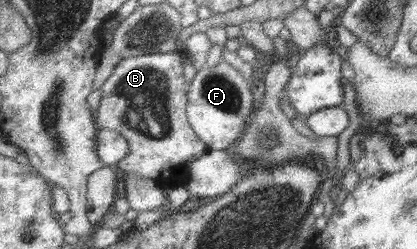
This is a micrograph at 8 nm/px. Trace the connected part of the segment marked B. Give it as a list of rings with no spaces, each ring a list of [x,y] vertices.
[[[178,51],[124,58],[102,86],[102,100],[95,113],[95,122],[98,130],[114,129],[130,141],[130,154],[117,164],[126,173],[134,172],[148,179],[170,180],[174,178],[174,170],[180,172],[186,168],[186,164],[191,164],[211,151],[189,121],[189,80],[185,77],[184,60],[185,54]]]

